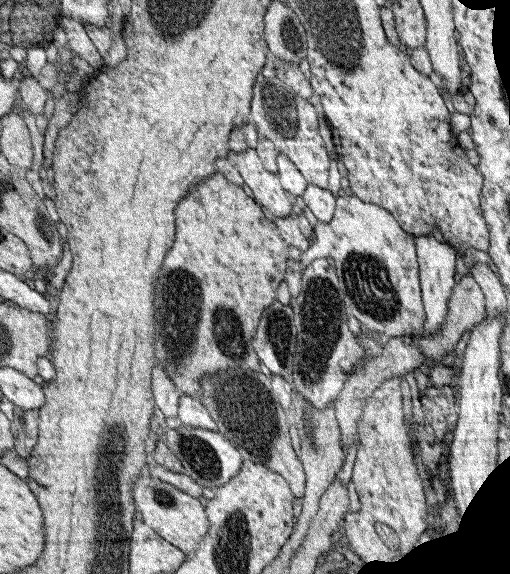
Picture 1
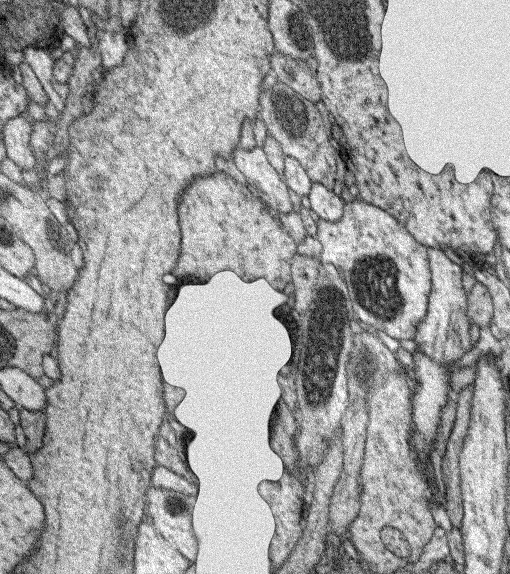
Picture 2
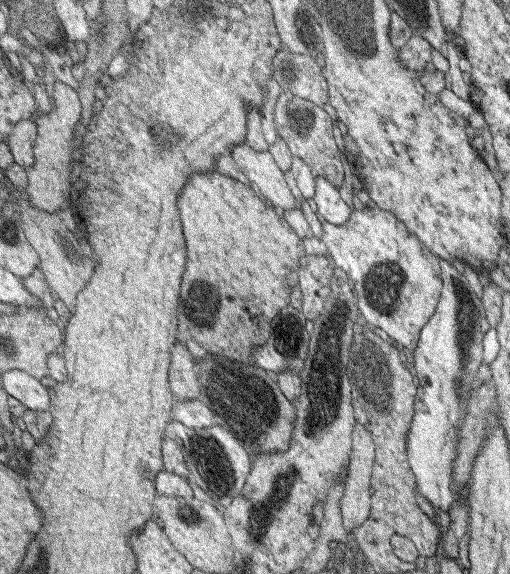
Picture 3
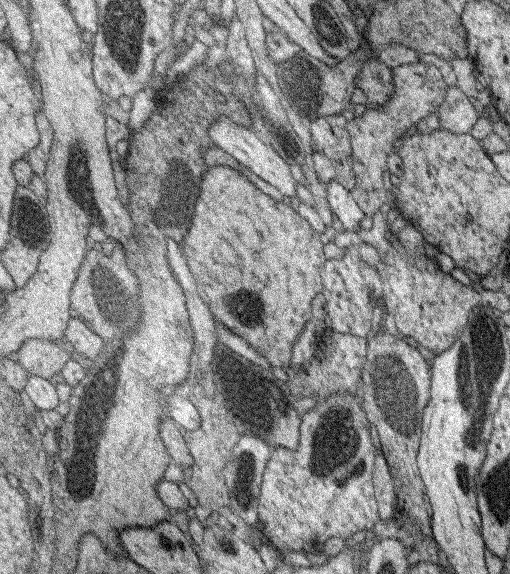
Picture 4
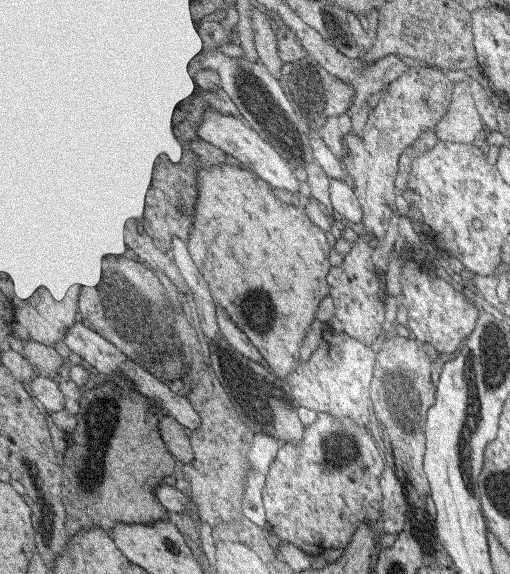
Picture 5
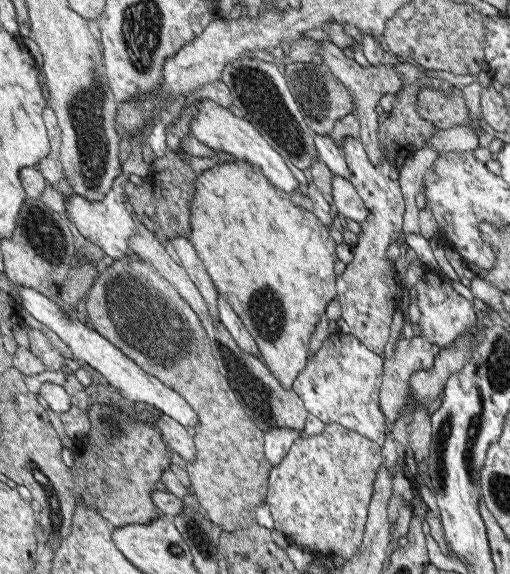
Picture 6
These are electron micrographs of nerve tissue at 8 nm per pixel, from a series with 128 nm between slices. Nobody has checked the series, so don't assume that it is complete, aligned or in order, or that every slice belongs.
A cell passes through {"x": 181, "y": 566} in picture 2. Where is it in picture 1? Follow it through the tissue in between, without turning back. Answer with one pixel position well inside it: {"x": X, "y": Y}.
{"x": 151, "y": 555}

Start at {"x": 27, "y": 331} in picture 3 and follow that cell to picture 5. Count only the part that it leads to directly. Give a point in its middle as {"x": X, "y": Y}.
{"x": 47, "y": 359}

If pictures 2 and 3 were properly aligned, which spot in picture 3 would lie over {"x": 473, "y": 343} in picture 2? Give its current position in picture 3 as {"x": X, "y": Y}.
{"x": 473, "y": 343}

